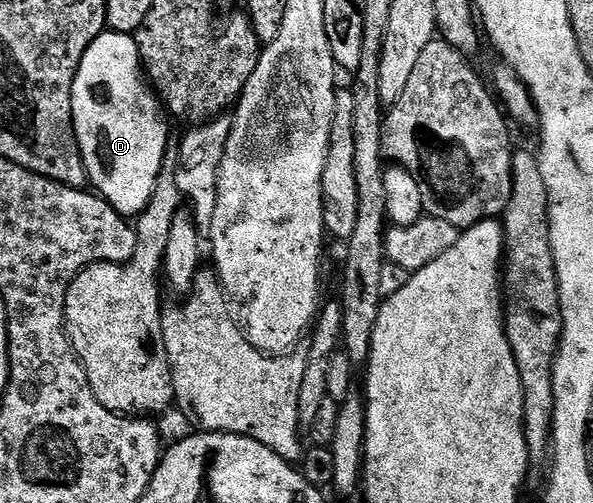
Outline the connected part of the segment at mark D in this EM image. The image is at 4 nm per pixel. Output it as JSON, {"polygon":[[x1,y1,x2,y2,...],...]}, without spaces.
{"polygon":[[106,29,102,31,101,36,89,46,87,53,83,53,83,61,77,70,75,85,71,93,71,109,73,110,73,132,77,135,77,144,81,150,85,168,89,174,89,183,91,184,92,190,100,195,102,199,106,199,121,215,126,217,136,217,140,215,143,208,147,205,147,201,151,201,151,193,155,189,155,181,161,172,163,157,165,156,167,145,171,142,171,135,169,135,170,120,167,118,167,112,161,100,157,98,152,86,150,86,148,82,143,81,141,54,137,48,137,40,133,35,124,35,118,31]]}

